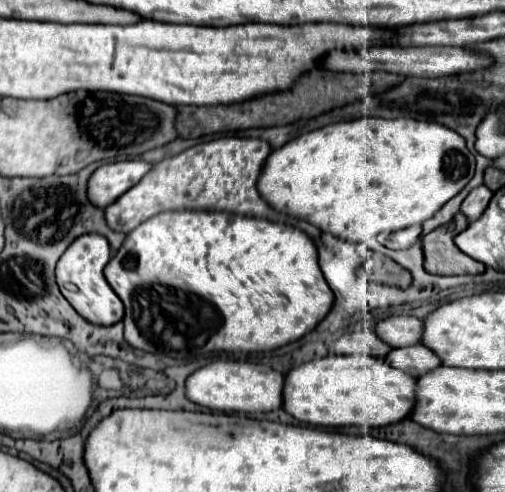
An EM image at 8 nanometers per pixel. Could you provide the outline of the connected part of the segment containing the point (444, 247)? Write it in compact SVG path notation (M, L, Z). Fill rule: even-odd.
M450 223L434 229L432 233L422 237L422 251L424 251L424 269L428 273L436 275L478 275L486 267L484 263L466 257L454 243L454 237L458 235L458 227L454 229L454 235L450 235Z

